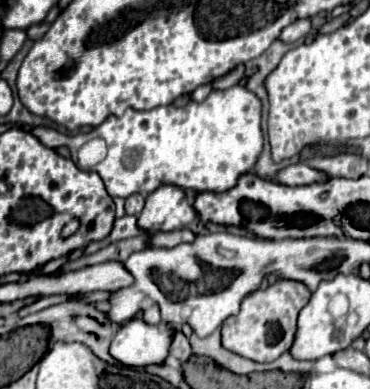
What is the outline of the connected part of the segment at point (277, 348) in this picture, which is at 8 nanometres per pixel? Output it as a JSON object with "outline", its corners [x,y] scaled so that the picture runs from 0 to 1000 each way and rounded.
{"outline":[[[746,720],[724,740],[697,740],[654,771],[649,802],[611,817],[600,838],[600,884],[638,910],[692,925],[692,931],[735,931],[757,910],[778,905],[800,853],[800,812],[832,776],[838,746],[827,730],[805,720]]]}

